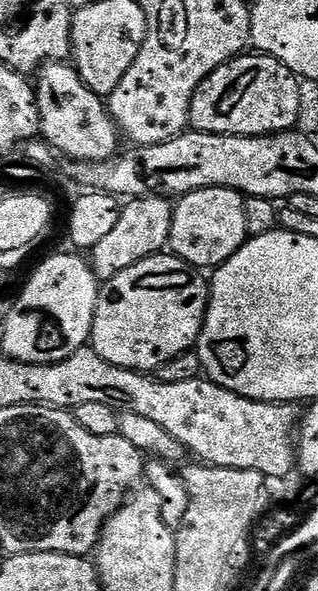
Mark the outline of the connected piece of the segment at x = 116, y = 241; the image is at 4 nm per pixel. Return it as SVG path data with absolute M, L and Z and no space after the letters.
M159 195L129 199L121 206L118 225L98 245L90 249L90 266L97 280L107 281L143 258L157 255L168 247L173 204Z

